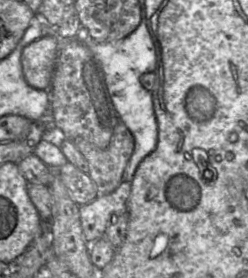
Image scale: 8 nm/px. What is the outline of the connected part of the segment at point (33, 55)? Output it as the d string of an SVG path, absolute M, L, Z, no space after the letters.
M46 33L23 49L21 64L28 85L50 93L59 48L60 40L57 35Z

